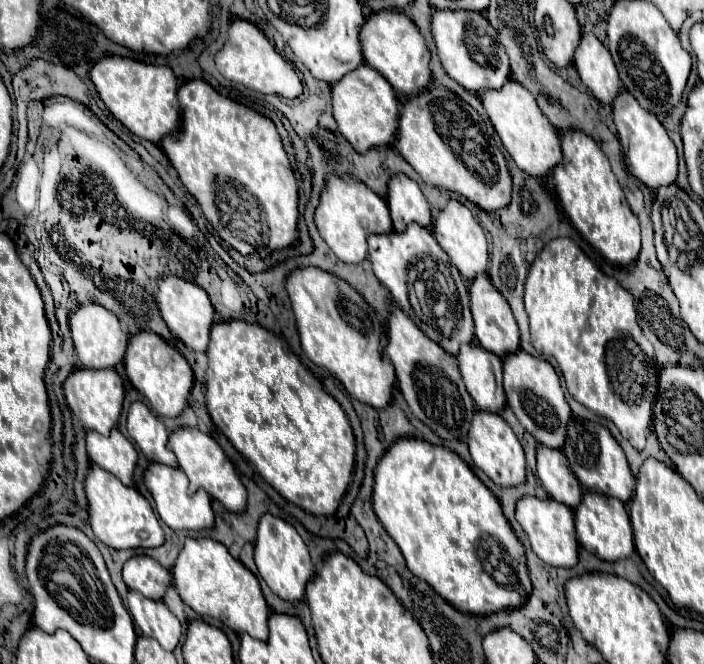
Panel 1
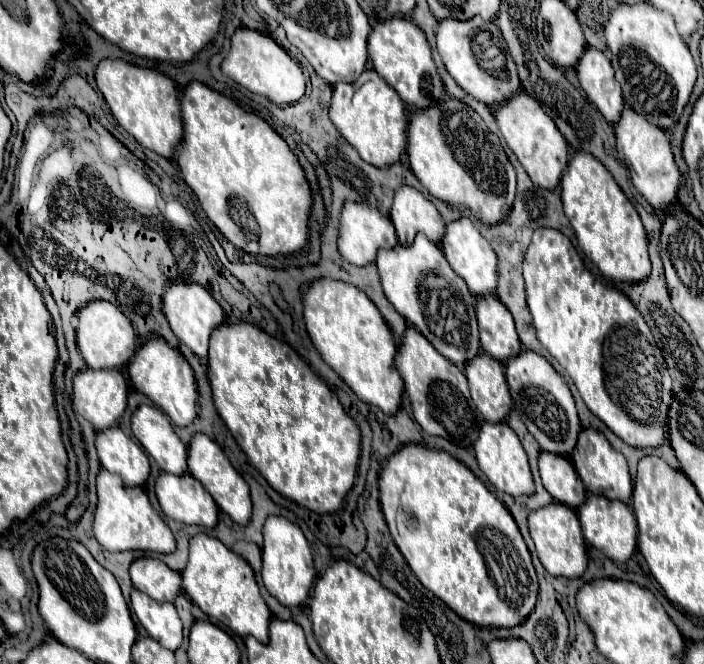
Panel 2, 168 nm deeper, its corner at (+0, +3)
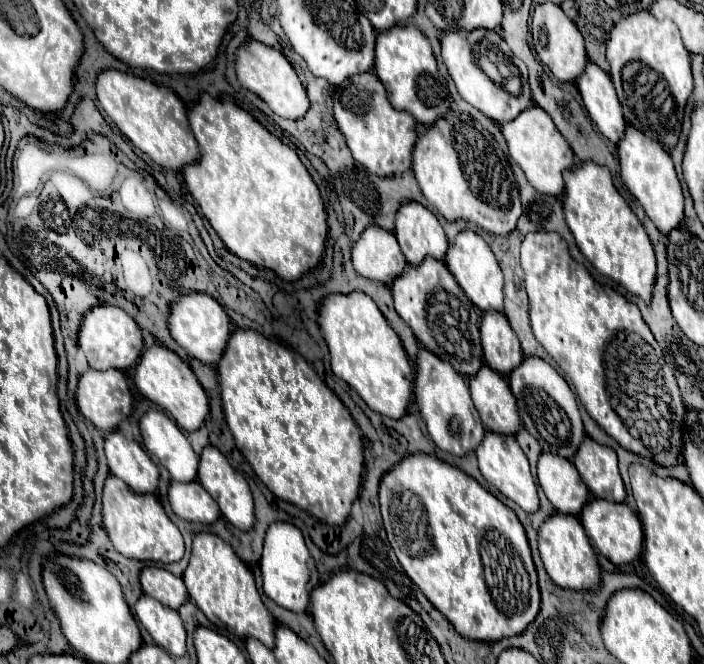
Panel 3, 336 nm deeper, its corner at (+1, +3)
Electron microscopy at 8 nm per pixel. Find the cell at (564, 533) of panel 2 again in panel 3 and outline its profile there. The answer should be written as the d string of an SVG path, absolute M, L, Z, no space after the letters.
M554 513L538 529L538 551L546 573L564 589L592 589L600 583L600 565L582 523L574 515Z

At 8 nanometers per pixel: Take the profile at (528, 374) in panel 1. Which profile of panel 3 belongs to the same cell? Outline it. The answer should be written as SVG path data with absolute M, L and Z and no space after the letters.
M524 357L522 365L518 365L508 375L508 383L512 395L516 397L522 423L526 431L542 445L542 451L560 455L564 459L572 459L574 453L578 451L580 441L584 439L584 427L582 427L578 403L564 377L544 359Z

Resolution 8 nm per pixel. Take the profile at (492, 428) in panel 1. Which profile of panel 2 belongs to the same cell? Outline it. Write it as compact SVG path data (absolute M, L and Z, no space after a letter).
M483 423L481 431L479 431L479 439L475 443L475 453L477 453L477 461L481 471L487 475L487 479L503 493L519 497L519 495L533 495L535 485L533 485L533 477L531 477L531 469L529 469L529 461L527 461L527 453L519 441L519 437L515 435L515 431L507 425L507 423Z

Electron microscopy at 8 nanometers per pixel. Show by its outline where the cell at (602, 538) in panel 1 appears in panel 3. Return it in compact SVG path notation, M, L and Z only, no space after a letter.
M592 499L586 503L586 507L580 513L580 521L584 525L584 531L592 545L614 565L632 563L640 551L642 551L642 525L640 519L632 513L632 509L626 503L610 503L604 499Z

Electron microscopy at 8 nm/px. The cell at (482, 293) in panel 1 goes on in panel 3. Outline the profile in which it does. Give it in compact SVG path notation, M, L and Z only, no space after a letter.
M486 311L480 321L480 339L484 361L494 371L508 375L524 359L518 337L514 335L508 319L500 311Z

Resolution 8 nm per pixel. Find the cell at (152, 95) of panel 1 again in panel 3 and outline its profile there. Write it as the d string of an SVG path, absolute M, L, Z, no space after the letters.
M106 69L98 75L96 93L106 115L118 125L118 129L154 163L166 169L182 169L188 163L194 163L200 155L198 143L190 131L186 107L180 97L164 85L156 85L148 79L140 79L130 73L116 69Z

